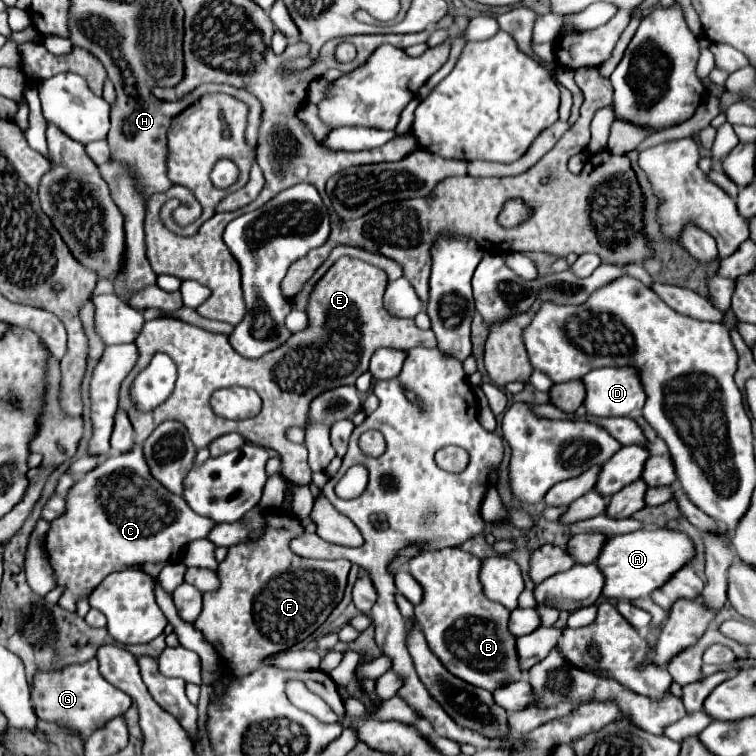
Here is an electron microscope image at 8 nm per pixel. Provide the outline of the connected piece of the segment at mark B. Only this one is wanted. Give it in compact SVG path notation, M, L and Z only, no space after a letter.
M458 547L420 553L414 559L410 559L410 563L408 563L412 577L416 577L416 581L420 581L420 585L424 587L424 601L420 605L416 605L414 611L416 611L418 627L422 629L432 653L440 659L440 663L452 675L456 675L458 679L462 679L474 687L482 687L492 693L500 685L524 679L524 675L518 665L516 637L508 629L510 611L504 609L502 605L496 605L494 601L490 601L484 595L482 585L480 585L480 577L478 577L480 567L482 567L482 561L478 557L474 557L472 553L466 553Z

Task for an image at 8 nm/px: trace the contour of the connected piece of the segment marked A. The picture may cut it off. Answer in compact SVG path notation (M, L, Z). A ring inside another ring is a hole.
M656 527L656 529L638 529L626 535L614 535L606 541L596 561L606 577L602 595L608 599L648 597L652 591L660 589L666 581L670 581L674 573L692 563L694 557L696 557L694 543L686 533L678 529Z

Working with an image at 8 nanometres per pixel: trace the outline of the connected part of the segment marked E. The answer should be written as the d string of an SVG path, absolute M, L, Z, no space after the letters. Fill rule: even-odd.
M342 257L338 259L328 273L316 283L314 293L308 303L308 329L294 333L288 343L272 353L266 353L260 359L244 359L230 345L226 335L214 335L200 327L188 325L172 317L158 317L144 323L136 345L140 349L140 359L136 369L120 387L120 407L128 409L130 421L136 431L136 441L144 443L152 429L160 421L174 419L186 425L190 437L198 449L208 447L212 439L236 431L246 441L274 449L282 459L282 475L292 485L310 485L310 467L308 453L304 445L296 445L286 439L286 429L296 425L304 427L304 417L312 399L332 387L354 383L362 373L368 371L370 357L380 347L408 351L412 347L436 347L436 337L432 331L422 331L416 327L414 319L402 319L390 315L382 305L382 293L388 285L388 277L382 269L364 263L360 259ZM156 353L166 353L178 367L176 389L170 395L170 401L152 409L152 413L140 413L130 399L126 399L126 387L134 377L148 365L148 359ZM230 385L252 387L262 397L262 411L254 419L246 421L228 421L214 415L210 407L212 391Z

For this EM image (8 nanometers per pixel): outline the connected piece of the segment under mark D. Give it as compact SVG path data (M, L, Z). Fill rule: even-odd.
M602 367L594 369L588 375L582 377L586 383L586 399L584 405L588 409L588 415L596 417L616 417L616 415L634 415L642 411L646 403L646 391L640 381L640 373L636 367Z

